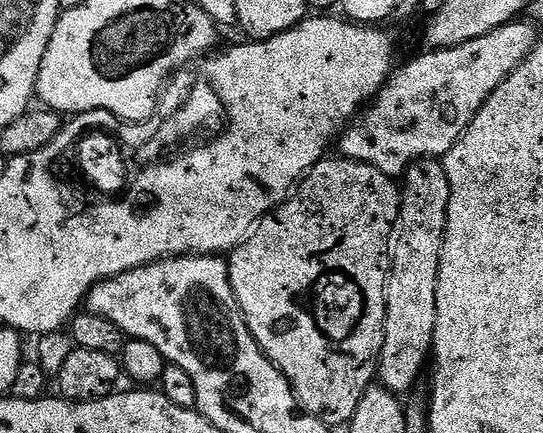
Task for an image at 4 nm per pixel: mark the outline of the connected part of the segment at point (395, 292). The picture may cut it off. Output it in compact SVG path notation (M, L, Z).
M438 158L418 159L407 168L406 175L401 179L401 194L399 197L399 220L395 222L395 233L391 236L391 253L389 256L389 274L387 277L387 316L385 317L385 341L379 354L377 364L377 379L387 390L392 391L400 397L406 396L405 393L414 385L423 369L423 365L428 364L429 356L433 348L431 342L435 336L435 322L437 321L437 281L439 280L439 262L441 261L441 249L443 248L443 234L447 228L447 210L449 209L449 177L445 173L442 162Z

